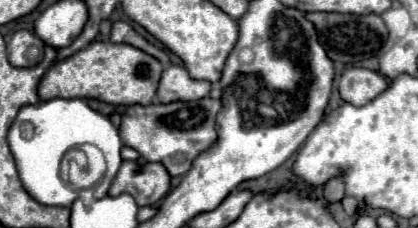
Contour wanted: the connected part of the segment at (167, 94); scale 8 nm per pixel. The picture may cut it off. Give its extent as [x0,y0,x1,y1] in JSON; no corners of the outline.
[158,65,210,103]

